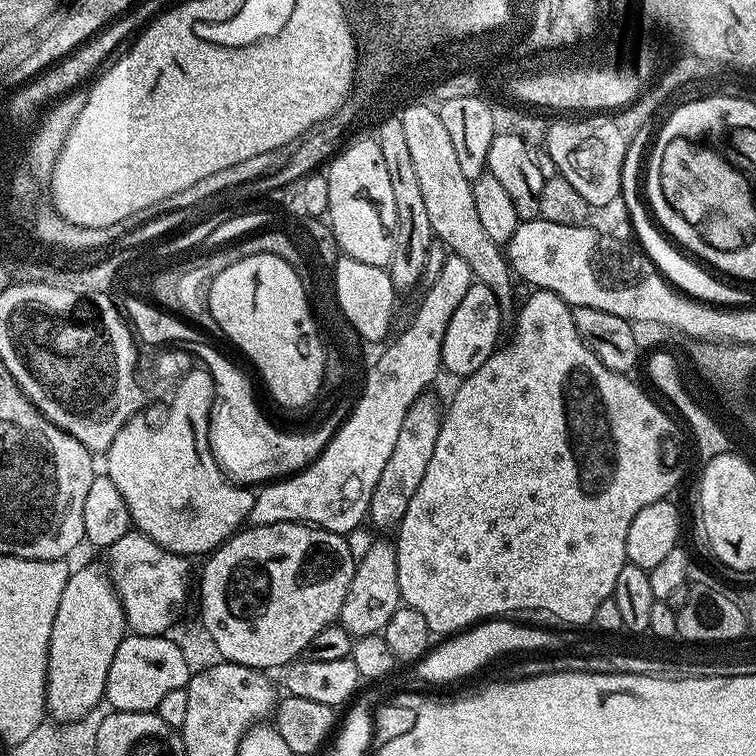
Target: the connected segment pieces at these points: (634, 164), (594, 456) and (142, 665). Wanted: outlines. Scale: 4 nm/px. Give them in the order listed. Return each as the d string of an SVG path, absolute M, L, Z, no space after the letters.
M647 123L639 128L635 136L629 139L627 156L623 162L623 176L620 183L621 198L628 210L630 225L633 230L637 245L641 248L661 272L662 277L674 288L688 295L694 300L704 303L713 303L719 307L747 307L753 303L751 294L742 289L745 287L730 286L721 277L714 275L699 261L690 257L680 249L656 224L647 203L642 199L642 175L644 163L652 144L653 128Z
M533 291L529 301L518 310L514 327L516 333L508 345L497 347L474 374L457 383L460 385L452 401L446 404L440 421L438 443L434 445L430 466L426 466L426 475L418 490L414 490L414 498L410 498L410 506L406 506L406 514L394 532L400 599L407 607L418 610L418 614L426 618L426 626L440 638L454 636L480 621L507 617L515 608L549 612L565 620L568 626L591 625L598 606L612 598L614 582L618 582L622 566L628 563L626 534L630 522L634 522L634 514L638 514L642 506L650 506L650 502L671 497L680 480L680 436L675 422L634 381L628 380L632 378L610 370L588 349L587 342L574 326L572 308L565 300L553 292Z
M135 634L125 635L124 641L118 646L118 650L114 650L114 662L110 662L110 674L106 674L106 690L104 691L107 703L112 703L111 707L117 712L155 712L158 702L162 702L162 697L170 694L170 690L178 690L179 688L187 688L190 669L182 656L182 650L179 649L177 641L167 635L163 636L138 636Z

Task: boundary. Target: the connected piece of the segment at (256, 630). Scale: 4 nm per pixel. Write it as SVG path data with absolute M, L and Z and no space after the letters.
M271 524L245 527L221 544L203 564L199 619L210 632L212 647L219 650L227 663L280 670L292 664L307 649L318 630L339 621L357 561L350 554L347 539L339 532L327 532L311 524Z

